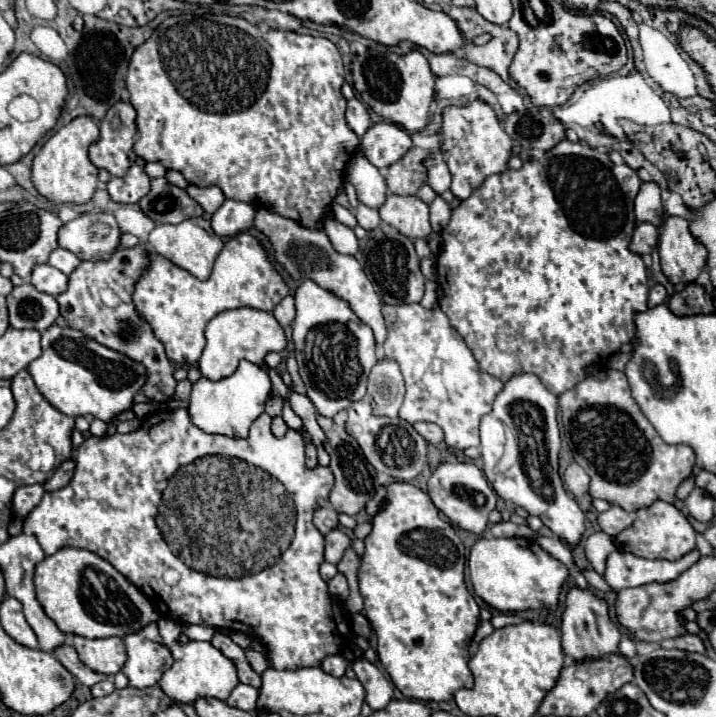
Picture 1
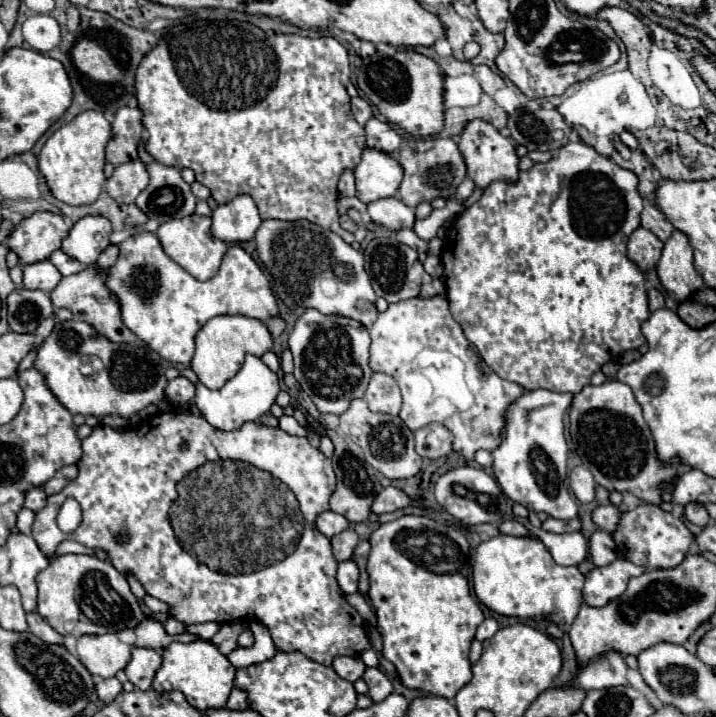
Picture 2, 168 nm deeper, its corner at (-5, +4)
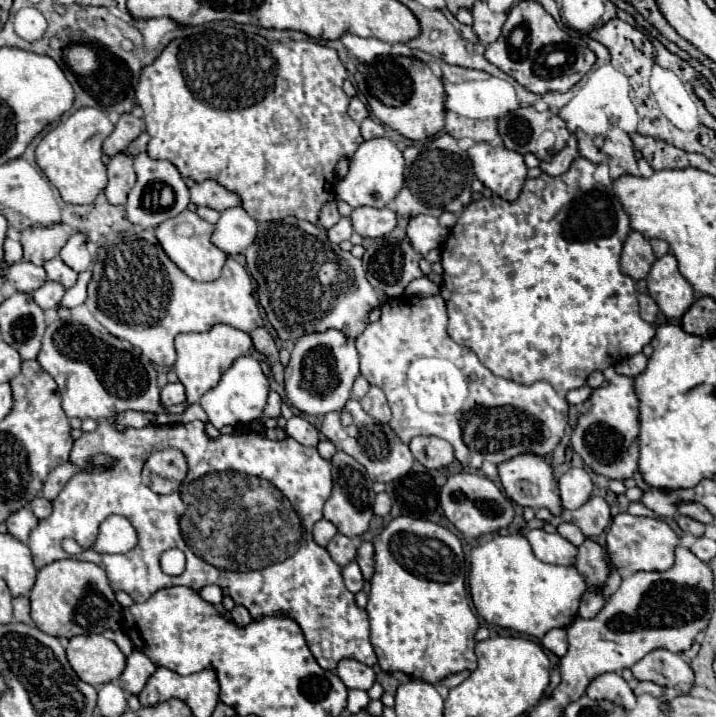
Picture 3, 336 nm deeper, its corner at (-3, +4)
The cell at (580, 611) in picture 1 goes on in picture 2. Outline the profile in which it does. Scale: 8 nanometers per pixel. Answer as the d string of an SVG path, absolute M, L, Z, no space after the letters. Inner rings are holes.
M615 651L601 655L593 659L587 667L579 669L577 673L577 685L583 691L589 689L607 689L607 687L617 687L617 685L629 685L627 681L627 665L623 657Z

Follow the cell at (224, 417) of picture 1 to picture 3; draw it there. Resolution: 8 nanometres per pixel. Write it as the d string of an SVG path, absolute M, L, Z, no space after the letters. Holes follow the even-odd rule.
M243 355L239 357L223 375L217 387L209 389L203 397L201 397L201 407L205 409L209 421L221 429L225 425L239 425L239 423L251 423L255 419L261 417L265 403L267 403L267 395L269 395L269 379L265 377L265 373L261 371L261 363L251 357L251 355Z

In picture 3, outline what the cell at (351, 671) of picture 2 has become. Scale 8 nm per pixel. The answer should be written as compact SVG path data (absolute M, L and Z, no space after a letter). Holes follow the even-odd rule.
M343 659L337 665L337 675L349 689L367 691L375 683L375 673L369 665L363 665L355 659Z

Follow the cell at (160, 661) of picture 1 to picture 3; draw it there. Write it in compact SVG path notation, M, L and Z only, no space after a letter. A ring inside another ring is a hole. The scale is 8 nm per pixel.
M133 651L133 653L127 657L127 667L125 667L125 671L121 673L121 677L119 677L119 685L121 685L123 689L127 689L127 691L131 691L131 693L137 695L137 693L145 687L147 679L149 679L153 673L155 673L153 661L151 661L145 653Z

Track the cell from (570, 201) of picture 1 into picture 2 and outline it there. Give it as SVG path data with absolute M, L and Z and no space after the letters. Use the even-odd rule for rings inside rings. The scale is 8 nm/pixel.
M567 143L561 147L555 157L547 163L535 163L531 171L521 171L517 183L491 183L483 197L473 203L465 213L461 213L447 231L447 249L441 253L441 263L445 267L443 281L447 285L447 299L451 315L457 323L461 323L465 337L477 347L483 361L507 381L515 381L525 389L547 389L555 393L579 393L591 379L595 371L599 371L607 361L617 359L629 349L639 349L645 343L641 333L641 323L649 317L647 307L647 291L645 291L645 275L643 271L627 259L627 239L641 225L639 215L643 209L643 199L637 193L637 177L615 165L609 157L599 155L593 147L585 143Z

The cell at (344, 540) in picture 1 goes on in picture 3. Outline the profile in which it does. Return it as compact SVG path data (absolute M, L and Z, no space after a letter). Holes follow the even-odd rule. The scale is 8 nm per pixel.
M337 533L329 541L327 551L333 557L333 561L343 567L343 565L347 565L349 561L355 559L355 555L357 555L357 541L351 539L351 537L347 537L347 535L343 535L343 533Z

